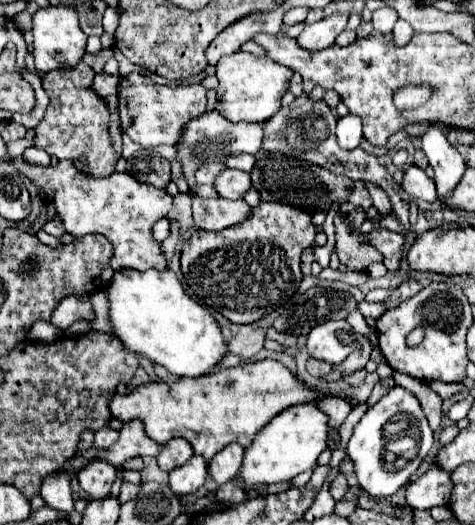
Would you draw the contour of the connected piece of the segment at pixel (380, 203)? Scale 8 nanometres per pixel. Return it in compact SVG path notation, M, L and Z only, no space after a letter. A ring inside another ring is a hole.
M364 182L366 184L366 190L370 192L370 198L374 202L374 206L378 208L378 212L384 216L384 214L390 214L390 200L386 196L386 192L378 186L378 184L372 184L372 182Z

